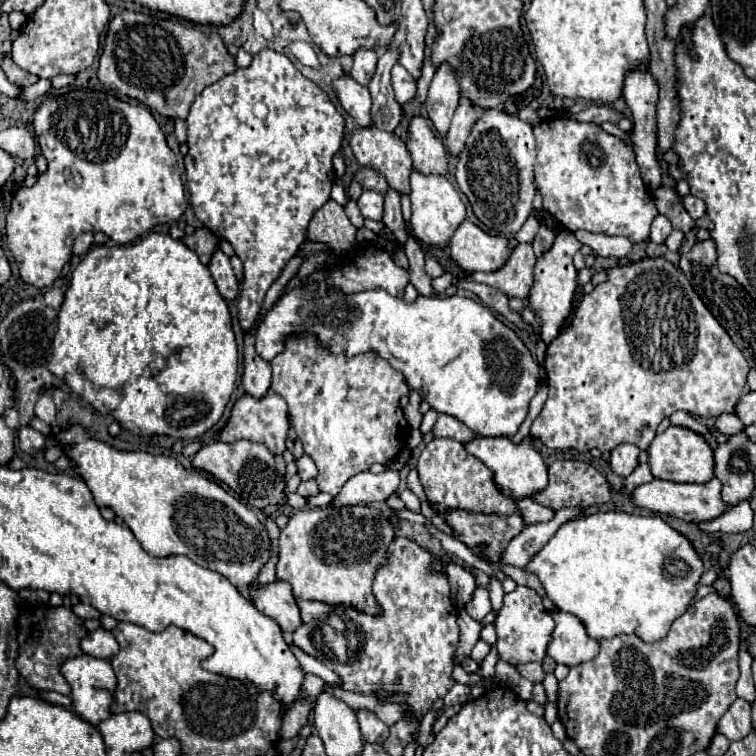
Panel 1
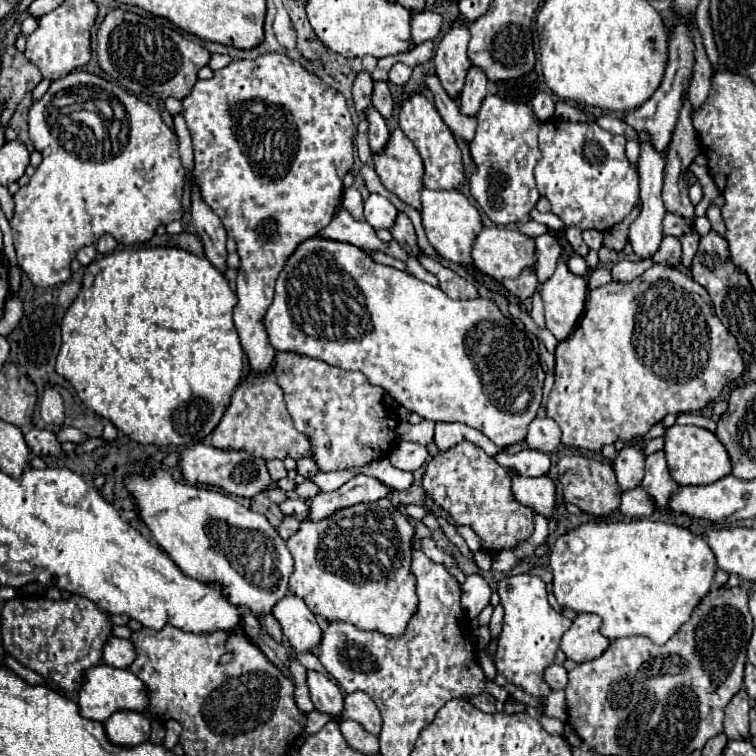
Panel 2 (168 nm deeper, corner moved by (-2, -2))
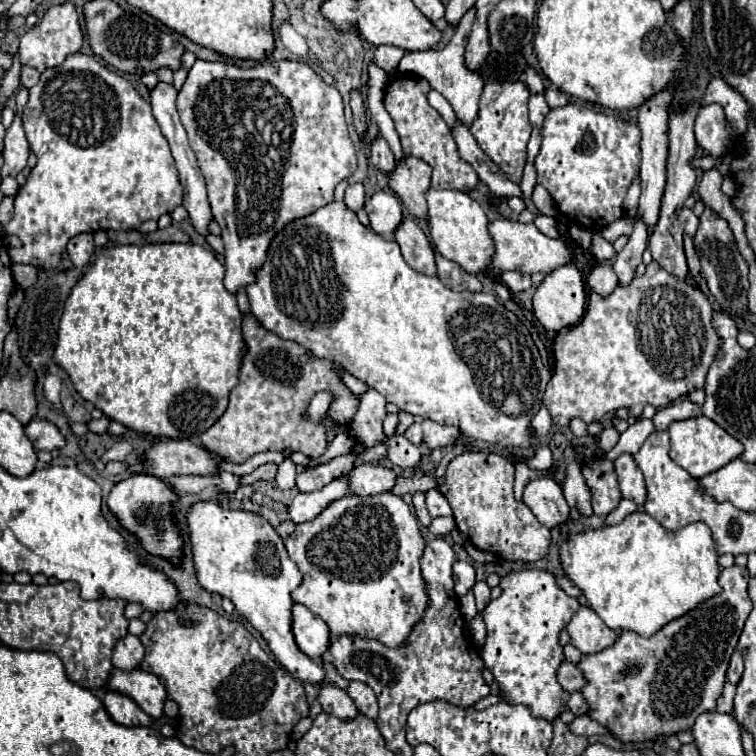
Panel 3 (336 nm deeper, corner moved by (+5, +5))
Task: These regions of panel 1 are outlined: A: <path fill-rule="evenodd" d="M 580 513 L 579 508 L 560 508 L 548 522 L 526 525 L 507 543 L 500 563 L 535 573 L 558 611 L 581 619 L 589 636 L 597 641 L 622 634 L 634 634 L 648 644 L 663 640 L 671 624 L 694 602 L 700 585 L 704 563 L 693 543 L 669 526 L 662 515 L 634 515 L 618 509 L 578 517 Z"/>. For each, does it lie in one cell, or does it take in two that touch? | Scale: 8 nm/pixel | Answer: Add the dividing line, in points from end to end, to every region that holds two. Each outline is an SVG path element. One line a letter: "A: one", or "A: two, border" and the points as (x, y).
A: two, border (578, 517), (565, 521), (525, 567)

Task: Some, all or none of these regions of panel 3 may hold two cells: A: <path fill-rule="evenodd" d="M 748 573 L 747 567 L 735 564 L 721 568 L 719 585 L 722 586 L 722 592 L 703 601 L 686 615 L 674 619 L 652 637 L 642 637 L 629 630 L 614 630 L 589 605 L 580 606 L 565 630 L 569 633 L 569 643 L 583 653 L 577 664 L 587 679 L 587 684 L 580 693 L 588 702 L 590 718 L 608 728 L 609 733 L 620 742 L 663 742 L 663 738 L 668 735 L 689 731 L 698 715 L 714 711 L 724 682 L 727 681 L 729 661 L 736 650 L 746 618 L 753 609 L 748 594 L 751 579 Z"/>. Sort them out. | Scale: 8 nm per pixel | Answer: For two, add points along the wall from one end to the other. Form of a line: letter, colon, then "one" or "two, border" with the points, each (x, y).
A: two, border (619, 631), (614, 642), (594, 654), (583, 656)

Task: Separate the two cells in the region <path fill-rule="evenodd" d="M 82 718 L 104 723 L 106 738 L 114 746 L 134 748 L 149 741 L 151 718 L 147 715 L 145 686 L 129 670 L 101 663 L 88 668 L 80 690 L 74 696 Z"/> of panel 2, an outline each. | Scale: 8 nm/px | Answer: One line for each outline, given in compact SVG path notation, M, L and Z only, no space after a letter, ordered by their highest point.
M101 663L88 668L80 690L74 696L82 718L104 723L118 710L135 710L147 714L147 692L145 686L129 670L113 668Z
M118 710L104 722L106 738L114 746L134 748L149 741L151 718L135 710Z

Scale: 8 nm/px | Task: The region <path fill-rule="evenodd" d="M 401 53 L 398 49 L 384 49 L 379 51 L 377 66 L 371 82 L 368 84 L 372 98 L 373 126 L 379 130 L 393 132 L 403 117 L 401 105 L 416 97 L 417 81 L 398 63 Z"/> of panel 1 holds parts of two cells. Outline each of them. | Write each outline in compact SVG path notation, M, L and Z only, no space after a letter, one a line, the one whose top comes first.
M398 49L379 51L375 74L368 84L372 98L372 125L387 132L393 132L403 117L402 107L394 96L390 80L391 69L400 56Z
M397 63L393 66L390 73L390 80L394 96L399 105L403 105L413 97L416 97L417 81L415 81L413 76L409 75L409 72L401 64Z

